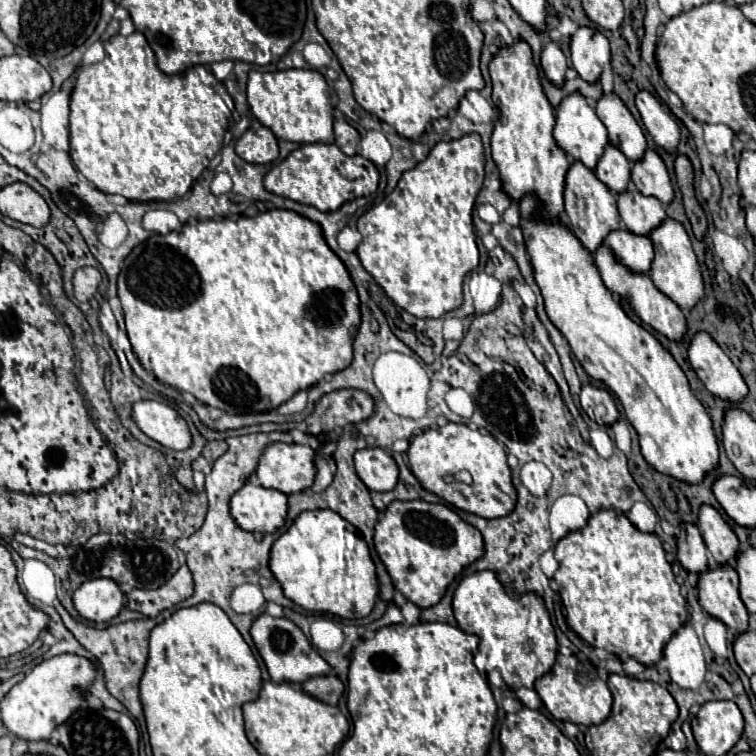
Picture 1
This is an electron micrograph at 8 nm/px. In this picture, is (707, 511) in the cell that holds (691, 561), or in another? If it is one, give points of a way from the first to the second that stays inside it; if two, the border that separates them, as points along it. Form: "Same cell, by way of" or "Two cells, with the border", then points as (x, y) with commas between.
Two cells, with the border (697, 525), (697, 527), (700, 529), (702, 538), (704, 539), (704, 544), (706, 544), (706, 548), (709, 550), (711, 562)

